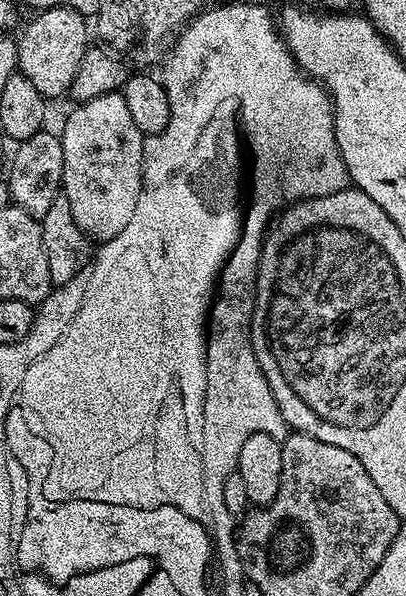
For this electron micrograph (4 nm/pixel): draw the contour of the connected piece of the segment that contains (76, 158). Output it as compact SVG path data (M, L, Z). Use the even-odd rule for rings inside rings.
M119 91L93 97L72 108L61 130L61 149L65 149L61 194L69 201L73 221L81 225L88 239L115 239L132 220L141 195L145 136L137 129L129 105L125 105L125 97Z

